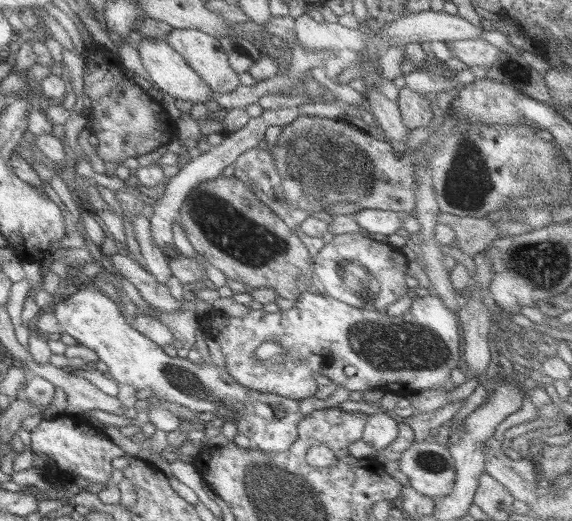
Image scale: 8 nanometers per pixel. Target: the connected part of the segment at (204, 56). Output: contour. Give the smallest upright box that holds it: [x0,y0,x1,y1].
[165,28,241,94]

